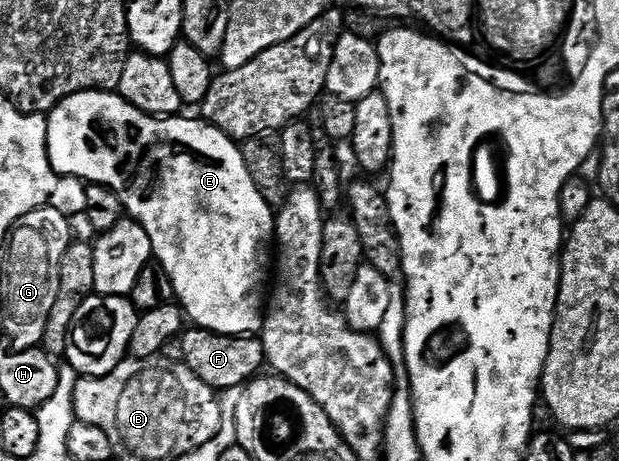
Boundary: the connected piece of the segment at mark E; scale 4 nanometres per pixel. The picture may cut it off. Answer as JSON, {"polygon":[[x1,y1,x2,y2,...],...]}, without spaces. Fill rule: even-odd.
{"polygon":[[85,90,79,94,73,94,65,98,58,107,50,111,46,119,46,147,52,168,57,174,67,178,81,178,87,184,106,186,122,202,123,211,134,221,139,222,148,232,148,240,152,240,154,258,157,265,164,268,168,280,172,280,172,288,177,305,184,311,185,317,190,318,195,327,211,330,217,334,237,334,239,336,254,336,262,329,264,317,264,290,262,285,267,285,268,274,262,271,262,261,266,258,266,249,271,249,274,237,274,223,276,221,275,207,270,207,267,195,252,180,252,172,248,172,248,164,242,155,241,145,235,139,220,128,211,126,205,120,197,117,171,116,168,118,156,118,152,114,140,112,132,104,122,99,122,95,108,90]]}

